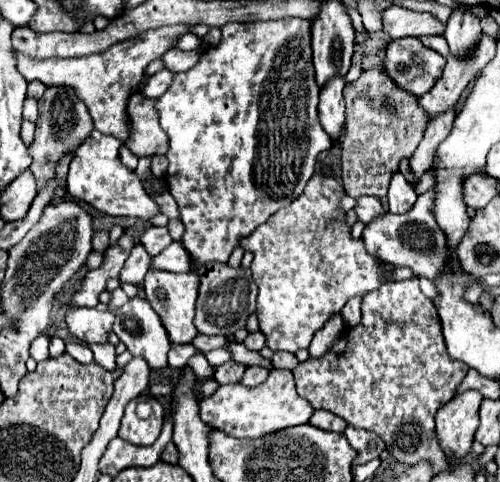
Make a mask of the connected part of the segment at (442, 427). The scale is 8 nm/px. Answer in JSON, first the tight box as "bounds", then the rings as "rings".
{"bounds":[435,390,483,462],"rings":[[[475,390],[453,396],[435,416],[437,440],[445,454],[453,456],[451,460],[459,462],[471,454],[473,434],[479,426],[479,404],[483,396]]]}

